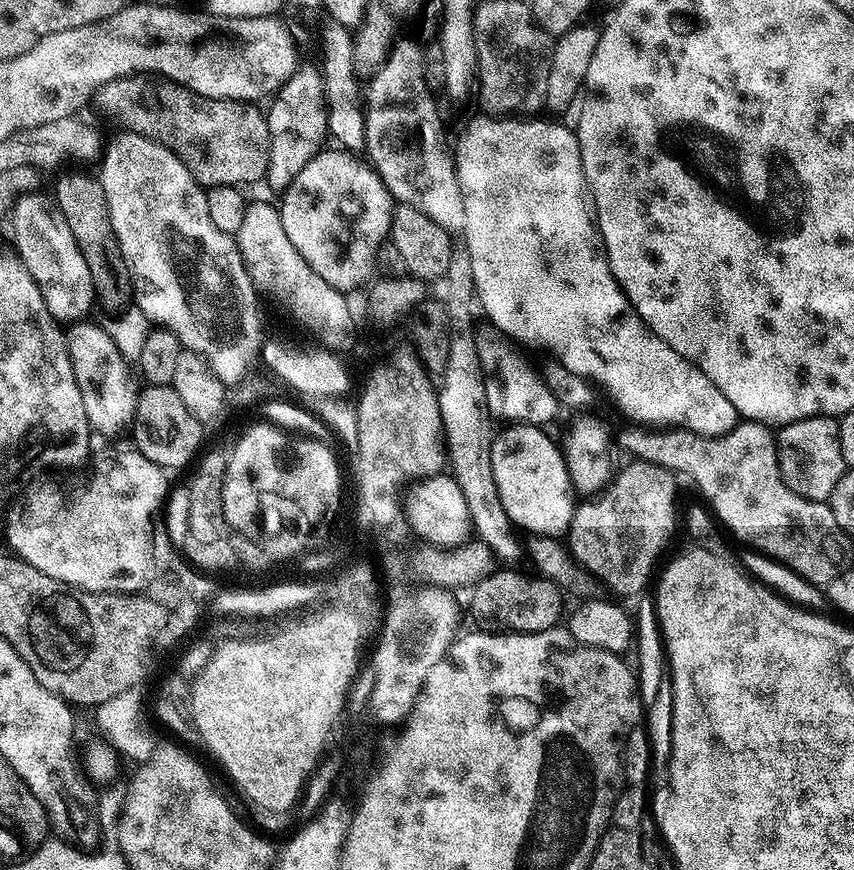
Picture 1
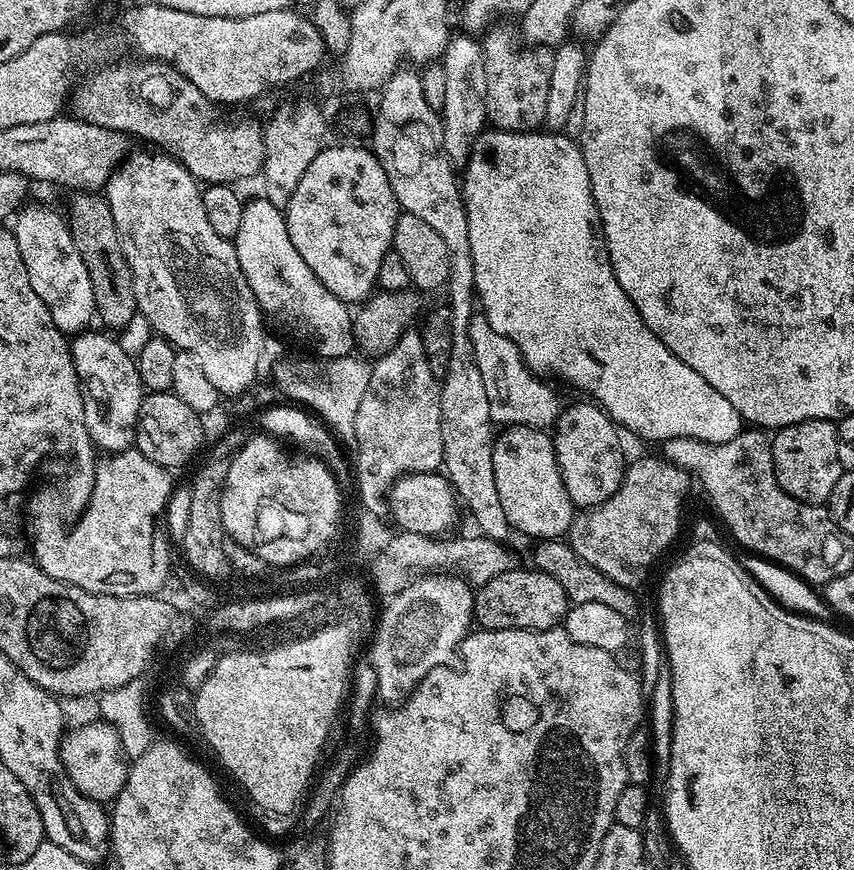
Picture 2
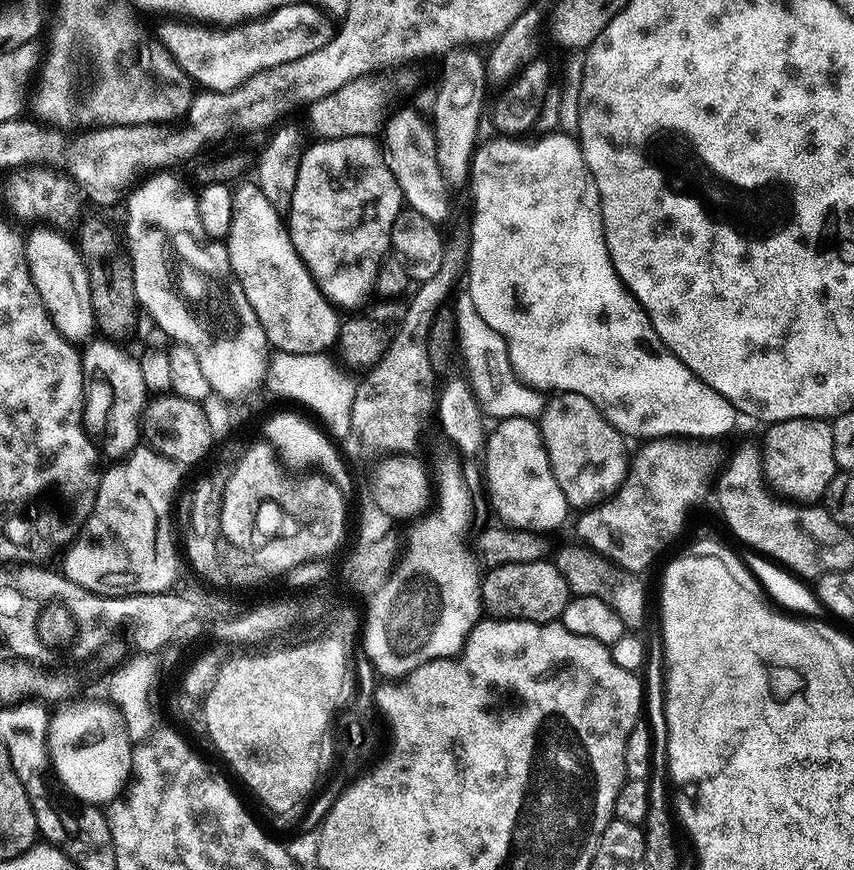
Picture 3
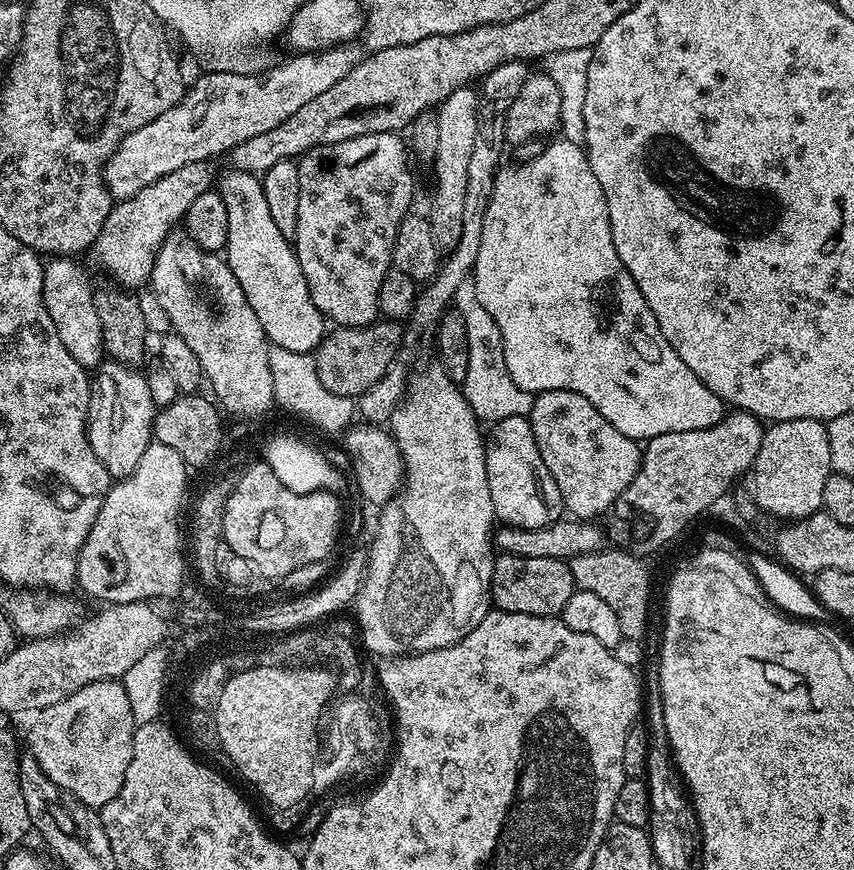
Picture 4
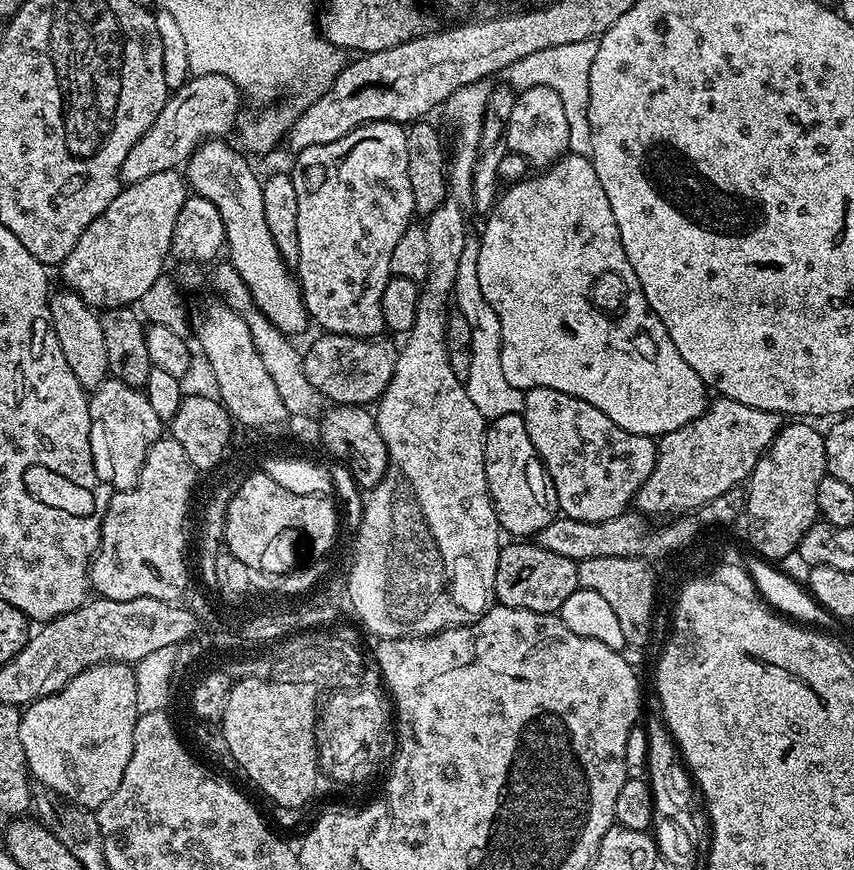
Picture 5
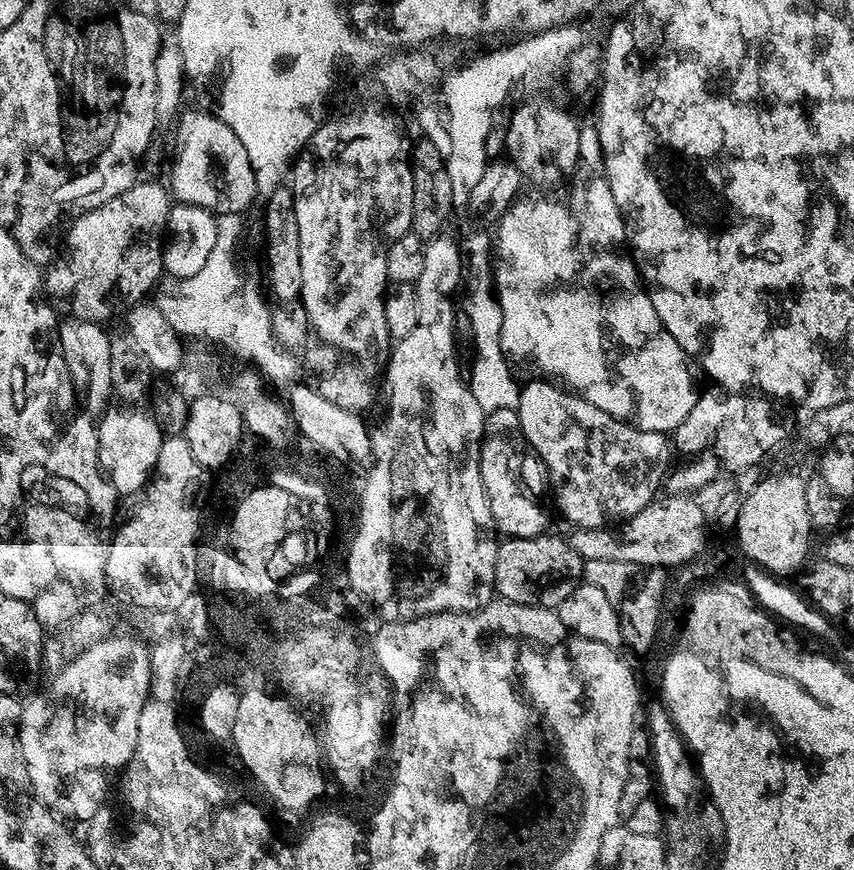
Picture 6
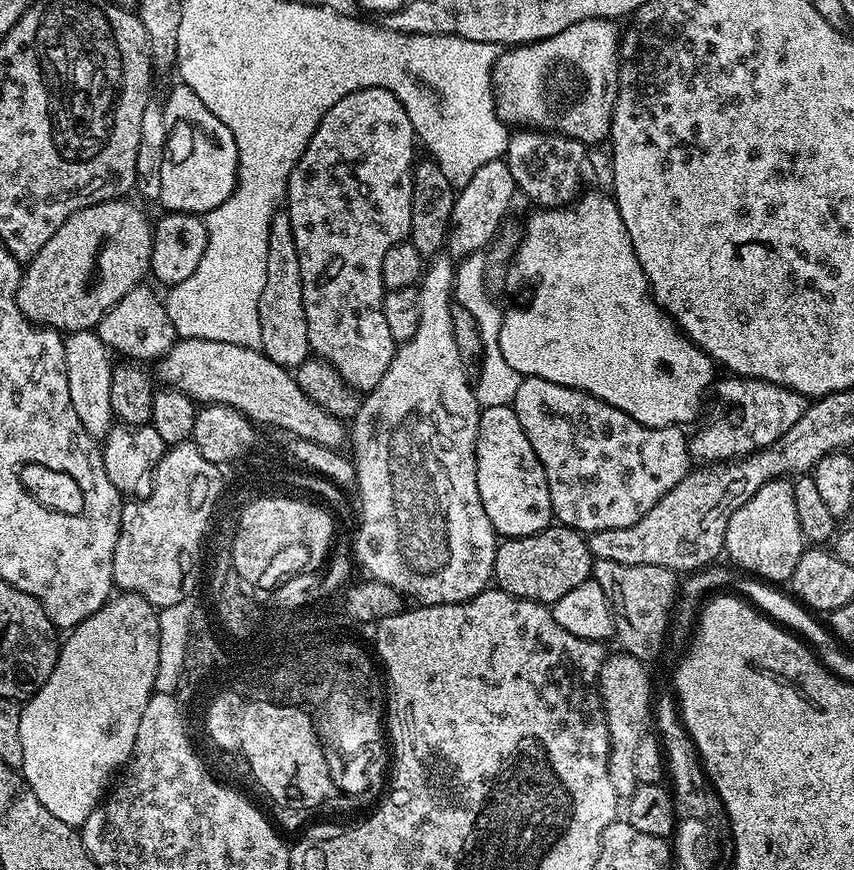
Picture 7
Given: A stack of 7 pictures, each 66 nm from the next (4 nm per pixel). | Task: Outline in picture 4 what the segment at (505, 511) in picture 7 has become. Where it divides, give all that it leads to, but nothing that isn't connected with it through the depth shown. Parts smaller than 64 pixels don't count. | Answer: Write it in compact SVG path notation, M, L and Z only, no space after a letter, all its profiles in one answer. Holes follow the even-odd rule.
M528 416L502 418L497 424L491 425L489 432L492 433L487 433L484 457L486 482L490 486L490 502L496 511L496 520L509 528L537 528L561 519L565 506L550 470L546 470L546 462L542 462L542 454L538 454L538 442L534 442L531 419Z

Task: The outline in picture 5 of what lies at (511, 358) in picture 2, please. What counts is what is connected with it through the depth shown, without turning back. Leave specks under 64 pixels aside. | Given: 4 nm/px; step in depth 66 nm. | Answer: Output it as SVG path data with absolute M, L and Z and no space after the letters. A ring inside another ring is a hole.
M469 234L466 238L466 246L462 249L462 262L458 262L458 278L454 285L454 304L458 307L459 315L466 318L466 322L470 322L470 338L468 339L468 347L470 351L467 353L466 359L468 359L468 376L466 375L466 387L470 394L470 402L474 402L474 407L477 408L478 414L484 416L485 421L491 422L502 418L502 414L514 414L515 412L523 413L524 410L524 392L519 388L510 386L510 382L506 382L506 374L502 374L502 358L500 357L500 347L502 346L502 326L498 322L498 314L494 314L494 306L490 306L490 302L486 302L486 298L482 294L482 290L478 286L478 250L480 249L480 237L476 234Z

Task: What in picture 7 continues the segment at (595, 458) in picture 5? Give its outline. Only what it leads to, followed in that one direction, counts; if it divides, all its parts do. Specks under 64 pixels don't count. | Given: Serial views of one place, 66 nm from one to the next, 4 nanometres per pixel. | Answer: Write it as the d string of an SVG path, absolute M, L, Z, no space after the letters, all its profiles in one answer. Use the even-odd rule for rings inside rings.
M526 376L521 379L518 394L514 394L511 405L518 414L518 422L522 422L522 430L526 430L526 438L530 438L530 446L534 446L534 454L538 454L544 467L546 482L550 486L552 515L565 528L574 528L581 534L591 534L598 530L618 530L622 526L634 526L634 522L638 522L638 518L642 518L642 514L654 510L656 503L670 490L674 490L674 486L678 486L678 482L682 482L682 478L686 478L689 474L689 437L683 427L667 424L664 428L651 428L645 424L640 424L634 418L630 418L630 414L610 406L604 400L600 400L588 392L570 386L562 386L558 382L546 382L546 378L538 378L537 376Z

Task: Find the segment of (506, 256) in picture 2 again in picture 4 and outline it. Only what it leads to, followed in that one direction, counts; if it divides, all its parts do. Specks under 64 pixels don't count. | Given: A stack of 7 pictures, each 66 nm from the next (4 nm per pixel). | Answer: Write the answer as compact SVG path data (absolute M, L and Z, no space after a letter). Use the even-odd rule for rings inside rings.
M557 138L549 148L544 148L533 160L525 164L508 164L497 171L494 178L494 190L490 194L490 206L486 206L486 218L482 226L482 246L478 246L476 267L470 276L471 283L476 286L478 302L486 309L486 314L494 318L498 330L502 334L504 361L506 370L510 370L510 378L522 390L545 392L546 390L570 390L574 394L582 394L614 430L622 430L626 438L637 442L647 442L658 434L670 434L682 430L702 430L714 426L726 415L724 401L714 394L682 358L674 350L670 342L666 342L666 334L658 326L658 318L654 318L654 310L642 298L642 290L638 290L638 282L630 278L626 266L622 266L622 258L618 258L618 250L614 250L614 238L610 230L610 214L606 210L606 194L602 186L598 186L598 178L594 178L594 170L590 170L587 151L581 145L572 144L569 140Z

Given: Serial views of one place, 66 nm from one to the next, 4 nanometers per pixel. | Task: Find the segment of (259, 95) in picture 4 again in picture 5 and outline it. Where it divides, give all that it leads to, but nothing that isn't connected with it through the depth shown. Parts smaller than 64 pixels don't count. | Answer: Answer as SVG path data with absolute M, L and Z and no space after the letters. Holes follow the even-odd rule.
M222 74L193 75L183 86L173 91L166 106L154 118L150 130L138 138L120 167L120 179L125 185L142 182L150 174L162 174L162 170L179 169L187 165L194 149L206 140L227 137L227 132L236 124L240 112L242 93L230 78Z

